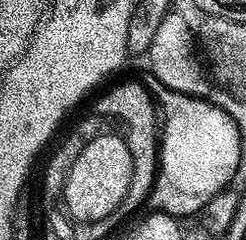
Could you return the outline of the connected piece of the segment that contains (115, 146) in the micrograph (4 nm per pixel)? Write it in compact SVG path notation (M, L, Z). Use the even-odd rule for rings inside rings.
M103 134L92 142L78 155L74 166L70 166L69 176L65 180L62 204L67 215L81 224L97 222L106 218L122 198L126 198L126 189L130 186L132 163L130 150L124 137L119 134Z

